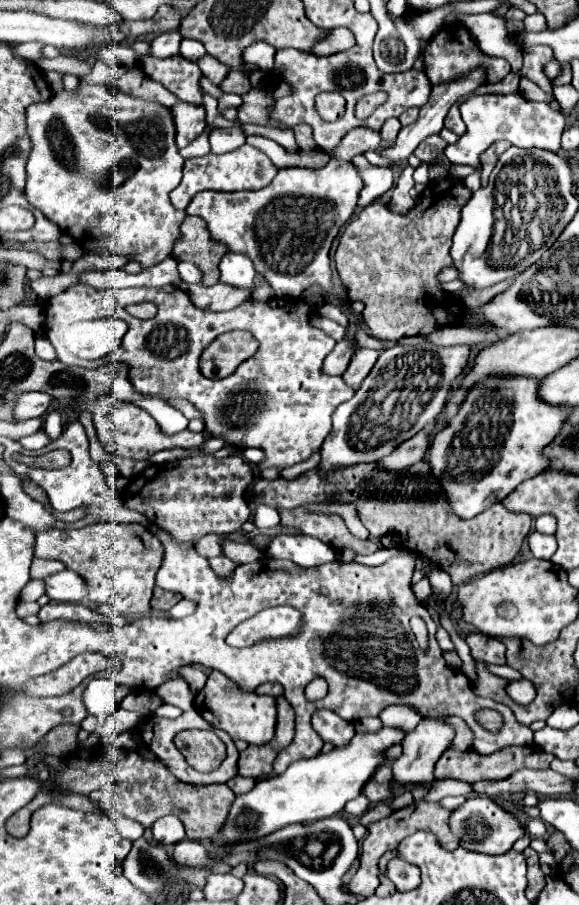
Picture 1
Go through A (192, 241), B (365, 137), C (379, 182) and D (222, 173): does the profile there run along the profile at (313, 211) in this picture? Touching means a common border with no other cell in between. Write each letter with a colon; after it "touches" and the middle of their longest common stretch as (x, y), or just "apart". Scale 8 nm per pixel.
A: touches (209, 230)
B: touches (342, 159)
C: touches (361, 188)
D: touches (230, 191)

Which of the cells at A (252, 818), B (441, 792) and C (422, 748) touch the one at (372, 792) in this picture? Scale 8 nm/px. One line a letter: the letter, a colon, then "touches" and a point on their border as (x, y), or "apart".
A: touches (372, 775)
B: apart
C: touches (392, 772)

